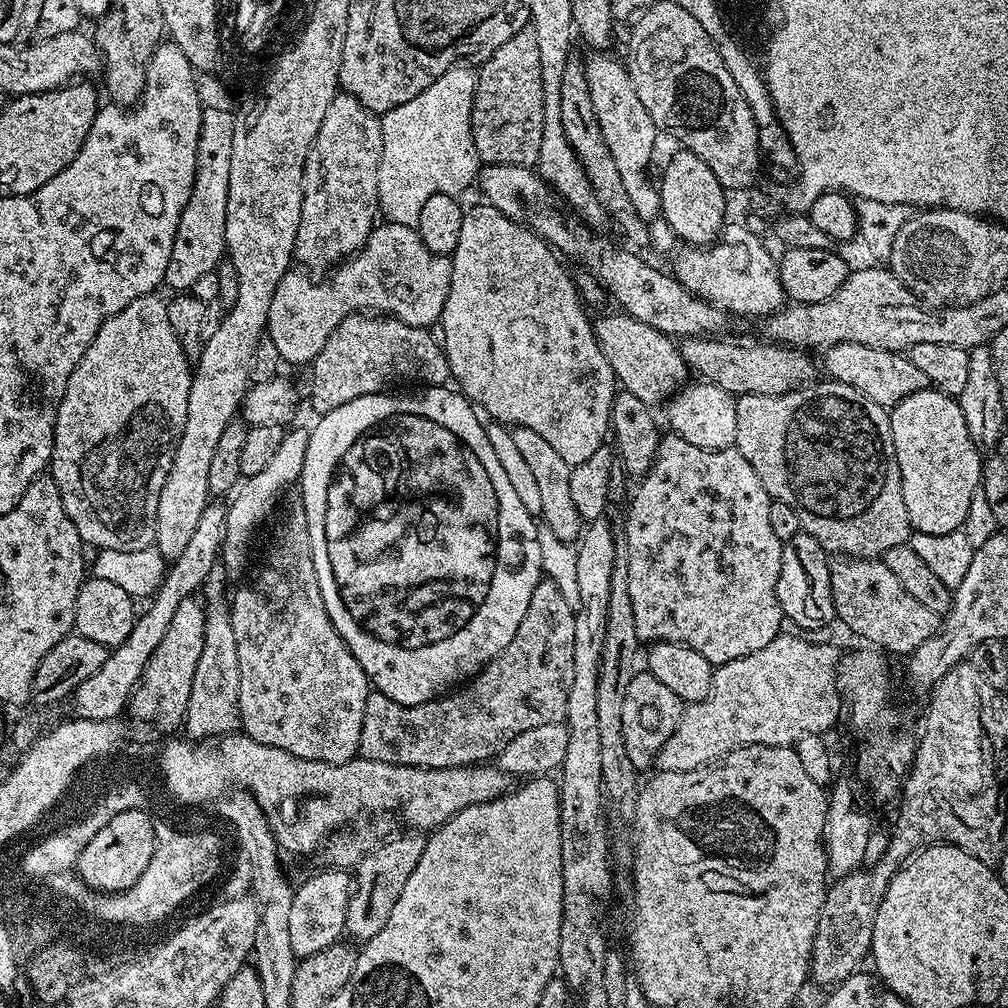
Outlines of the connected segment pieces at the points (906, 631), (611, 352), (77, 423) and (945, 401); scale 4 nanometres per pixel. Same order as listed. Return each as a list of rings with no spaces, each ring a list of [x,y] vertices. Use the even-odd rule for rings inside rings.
[[[836,558],[829,563],[828,569],[836,620],[844,623],[854,635],[869,640],[873,649],[904,658],[941,631],[941,613],[922,606],[922,602],[906,594],[898,578],[886,570],[883,559]]]
[[[623,310],[608,312],[605,316],[595,317],[596,341],[606,354],[606,362],[614,370],[619,387],[634,394],[650,406],[663,405],[672,399],[689,383],[690,369],[682,358],[679,343],[673,337],[638,322],[638,318],[628,315]]]
[[[153,294],[153,295],[151,295],[151,296],[143,296],[143,297],[142,297],[142,298],[134,298],[134,302],[130,302],[130,306],[126,306],[126,310],[122,310],[122,311],[121,311],[121,312],[119,312],[119,313],[118,313],[118,314],[114,314],[114,318],[110,318],[110,319],[109,319],[109,320],[107,320],[107,322],[105,322],[105,323],[104,323],[104,325],[102,325],[102,326],[101,326],[101,328],[100,328],[100,329],[99,329],[99,330],[98,330],[98,334],[94,334],[94,342],[90,342],[90,346],[89,346],[89,347],[88,347],[88,349],[87,349],[87,350],[86,350],[86,354],[82,354],[82,362],[78,362],[78,366],[74,366],[74,374],[70,374],[70,382],[69,382],[69,383],[68,383],[68,389],[67,389],[67,390],[66,390],[66,394],[65,394],[65,395],[64,395],[64,397],[63,397],[63,398],[62,398],[62,402],[61,402],[61,403],[60,403],[60,405],[59,405],[59,406],[58,406],[58,414],[57,414],[57,415],[56,415],[56,433],[55,433],[55,434],[54,434],[54,446],[53,446],[53,447],[52,447],[52,463],[51,463],[51,465],[50,465],[50,475],[51,475],[51,477],[52,477],[52,481],[53,481],[53,482],[55,482],[55,484],[56,484],[56,485],[57,485],[57,486],[58,486],[58,490],[59,490],[59,491],[60,491],[60,493],[61,493],[61,494],[62,494],[62,506],[63,506],[63,507],[64,507],[64,509],[65,509],[65,510],[66,510],[66,514],[67,514],[67,515],[68,515],[68,517],[69,517],[69,518],[70,518],[70,522],[74,522],[74,526],[75,526],[75,527],[76,527],[76,529],[77,529],[77,530],[78,530],[78,534],[79,534],[79,535],[80,535],[80,538],[81,538],[81,541],[83,541],[83,543],[84,543],[84,544],[85,544],[85,545],[88,545],[88,546],[91,546],[91,544],[93,544],[93,546],[94,546],[94,547],[93,547],[93,549],[96,549],[96,550],[99,550],[99,549],[102,549],[102,548],[105,548],[105,549],[106,549],[106,550],[126,550],[126,551],[127,551],[127,552],[129,552],[129,551],[130,551],[130,550],[144,550],[144,549],[146,549],[146,548],[150,548],[150,547],[153,547],[153,545],[155,545],[155,543],[156,543],[156,519],[157,519],[157,518],[158,518],[158,494],[162,494],[162,486],[163,486],[163,484],[164,484],[164,483],[165,483],[165,482],[166,482],[166,474],[170,474],[170,466],[171,466],[171,465],[172,465],[172,463],[173,463],[173,462],[174,462],[174,450],[175,450],[175,449],[176,449],[176,447],[177,447],[177,446],[178,446],[178,438],[182,438],[182,430],[183,430],[183,429],[184,429],[184,427],[185,427],[185,426],[186,426],[186,402],[190,402],[190,382],[191,382],[191,381],[192,381],[192,370],[193,370],[193,365],[192,365],[192,364],[191,364],[191,363],[190,363],[190,361],[189,361],[189,359],[188,359],[188,355],[187,355],[187,354],[186,354],[186,353],[185,353],[185,352],[184,352],[184,351],[183,351],[183,350],[182,350],[182,346],[181,346],[181,345],[180,345],[180,343],[179,343],[179,342],[178,342],[178,338],[177,338],[177,337],[176,337],[176,335],[175,335],[175,334],[174,334],[174,328],[173,328],[173,327],[172,327],[172,326],[170,326],[170,314],[169,314],[169,313],[168,313],[168,306],[167,306],[167,303],[165,303],[165,301],[164,301],[164,300],[163,300],[163,299],[162,299],[162,300],[161,300],[161,301],[160,301],[160,300],[159,300],[159,298],[158,298],[158,297],[159,297],[159,295],[156,295],[156,294]]]
[[[931,386],[902,398],[890,409],[890,434],[902,478],[902,502],[906,502],[906,514],[910,514],[913,529],[922,534],[961,531],[970,498],[974,498],[982,484],[982,452],[970,438],[970,430],[966,430],[966,418],[962,418],[959,399],[937,392]]]

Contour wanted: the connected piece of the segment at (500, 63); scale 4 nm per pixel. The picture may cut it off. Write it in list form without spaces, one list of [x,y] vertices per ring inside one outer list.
[[[531,26],[518,30],[514,38],[509,38],[490,58],[479,65],[476,72],[476,89],[472,99],[472,137],[474,146],[478,150],[481,161],[484,164],[509,164],[510,166],[522,166],[523,168],[532,168],[538,158],[538,150],[542,150],[542,130],[544,129],[544,91],[542,90],[542,65],[538,55],[538,42],[534,39],[534,30]]]

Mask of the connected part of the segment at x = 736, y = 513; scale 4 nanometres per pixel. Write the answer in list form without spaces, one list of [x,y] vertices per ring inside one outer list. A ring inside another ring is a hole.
[[[664,434],[661,435],[660,445],[656,451],[656,457],[652,463],[652,469],[650,469],[637,484],[640,485],[637,486],[636,493],[632,496],[632,505],[628,508],[628,517],[624,520],[624,536],[622,532],[622,544],[628,554],[630,606],[634,612],[634,630],[636,631],[640,641],[655,642],[657,644],[670,642],[671,644],[690,646],[690,650],[698,650],[698,654],[702,654],[702,658],[706,658],[713,666],[719,666],[725,664],[726,662],[734,662],[738,658],[746,658],[746,654],[754,654],[754,650],[762,650],[762,646],[766,646],[769,642],[774,642],[774,638],[780,635],[780,622],[784,619],[784,612],[780,609],[778,594],[776,593],[778,574],[782,570],[782,550],[784,549],[784,545],[778,538],[778,534],[774,534],[774,529],[770,526],[770,506],[772,505],[773,499],[769,496],[766,486],[762,486],[762,478],[758,478],[758,474],[754,474],[754,470],[750,466],[750,462],[746,462],[746,458],[742,458],[742,454],[735,446],[731,448],[703,448],[702,446],[693,446],[692,443],[686,442],[686,438],[682,438],[681,436],[677,436],[675,434]]]

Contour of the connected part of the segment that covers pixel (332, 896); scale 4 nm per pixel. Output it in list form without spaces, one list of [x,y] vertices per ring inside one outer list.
[[[327,870],[295,885],[290,902],[290,950],[303,958],[326,950],[345,935],[347,904],[351,900],[353,877],[344,870]]]

